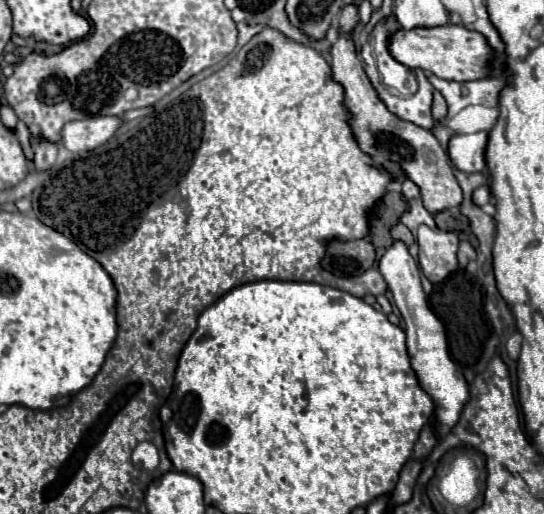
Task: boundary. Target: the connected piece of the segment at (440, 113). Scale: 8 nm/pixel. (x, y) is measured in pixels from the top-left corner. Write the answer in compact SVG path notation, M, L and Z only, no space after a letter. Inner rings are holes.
M435 90L433 93L432 116L434 122L441 122L447 116L448 108L442 94Z

